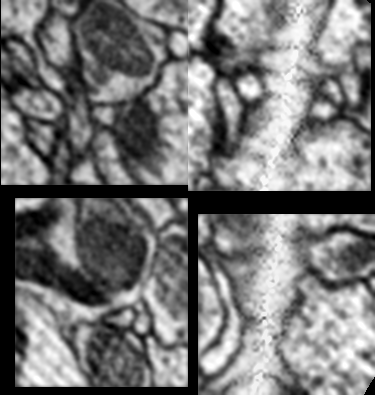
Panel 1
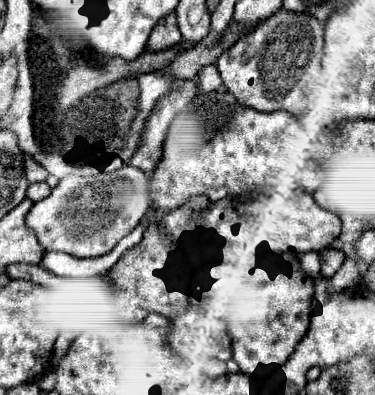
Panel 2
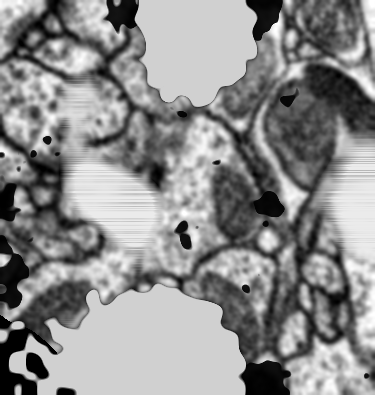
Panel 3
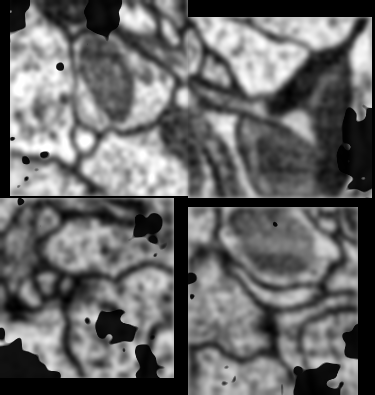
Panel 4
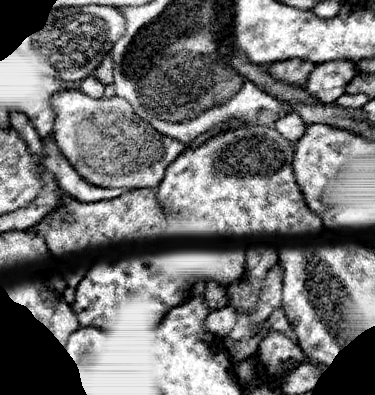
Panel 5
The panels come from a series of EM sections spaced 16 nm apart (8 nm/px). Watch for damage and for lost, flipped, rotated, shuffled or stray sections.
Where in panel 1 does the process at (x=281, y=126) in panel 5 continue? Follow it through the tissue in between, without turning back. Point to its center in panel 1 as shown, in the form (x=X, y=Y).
(x=106, y=115)

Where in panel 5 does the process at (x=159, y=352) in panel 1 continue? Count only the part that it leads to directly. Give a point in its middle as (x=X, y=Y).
(x=37, y=106)

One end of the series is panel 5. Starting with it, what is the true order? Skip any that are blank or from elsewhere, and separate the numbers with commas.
5, 3, 4, 2, 1

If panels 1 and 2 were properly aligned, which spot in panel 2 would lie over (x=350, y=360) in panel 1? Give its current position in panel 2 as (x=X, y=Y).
(x=105, y=392)

